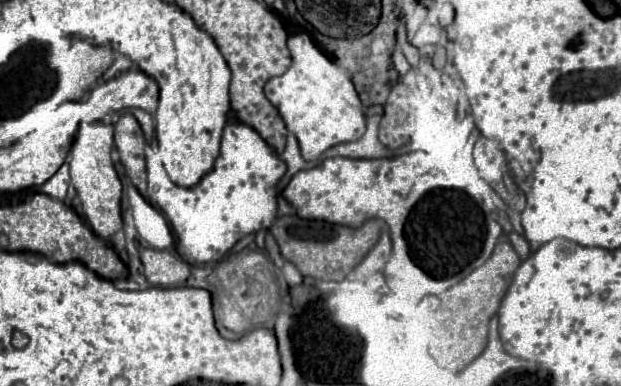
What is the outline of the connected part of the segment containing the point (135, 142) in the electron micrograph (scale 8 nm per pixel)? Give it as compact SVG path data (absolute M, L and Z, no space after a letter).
M132 114L120 116L120 120L114 124L114 144L120 152L120 160L126 168L128 178L132 180L140 194L146 194L144 134Z

